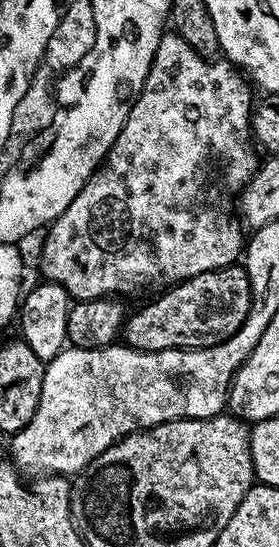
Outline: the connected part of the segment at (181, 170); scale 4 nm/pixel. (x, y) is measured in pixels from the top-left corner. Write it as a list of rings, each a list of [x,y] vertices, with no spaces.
[[[162,33],[145,86],[133,101],[109,156],[44,234],[40,276],[62,285],[70,298],[91,301],[137,293],[148,285],[172,287],[195,275],[228,269],[242,256],[243,225],[235,216],[235,198],[259,166],[259,158],[249,150],[255,96],[236,65],[213,60],[217,59],[194,51],[179,34]]]

